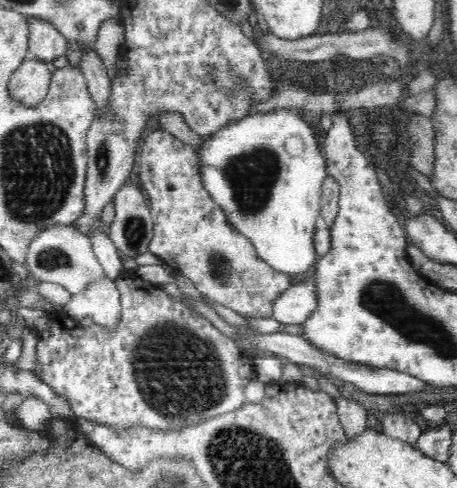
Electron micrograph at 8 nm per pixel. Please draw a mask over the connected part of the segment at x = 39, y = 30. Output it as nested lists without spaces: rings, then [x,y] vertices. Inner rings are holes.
[[[31,17],[26,22],[28,30],[28,54],[30,58],[51,62],[65,55],[68,40],[53,26],[38,17]]]

